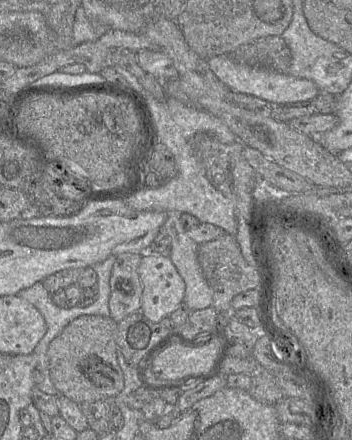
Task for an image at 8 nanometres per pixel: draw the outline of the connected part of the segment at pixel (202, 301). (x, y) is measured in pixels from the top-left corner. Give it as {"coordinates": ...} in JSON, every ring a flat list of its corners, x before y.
{"coordinates":[[160,211,160,212,167,213,167,218,161,228,161,234,167,235,171,240,171,250,169,257,185,282,185,295,183,300,184,303,186,303,191,310,201,310,210,307,213,301,213,290,208,284,207,280,205,279,200,262,198,260,199,245,186,234,186,231,184,230,180,222,180,212,177,211]]}

